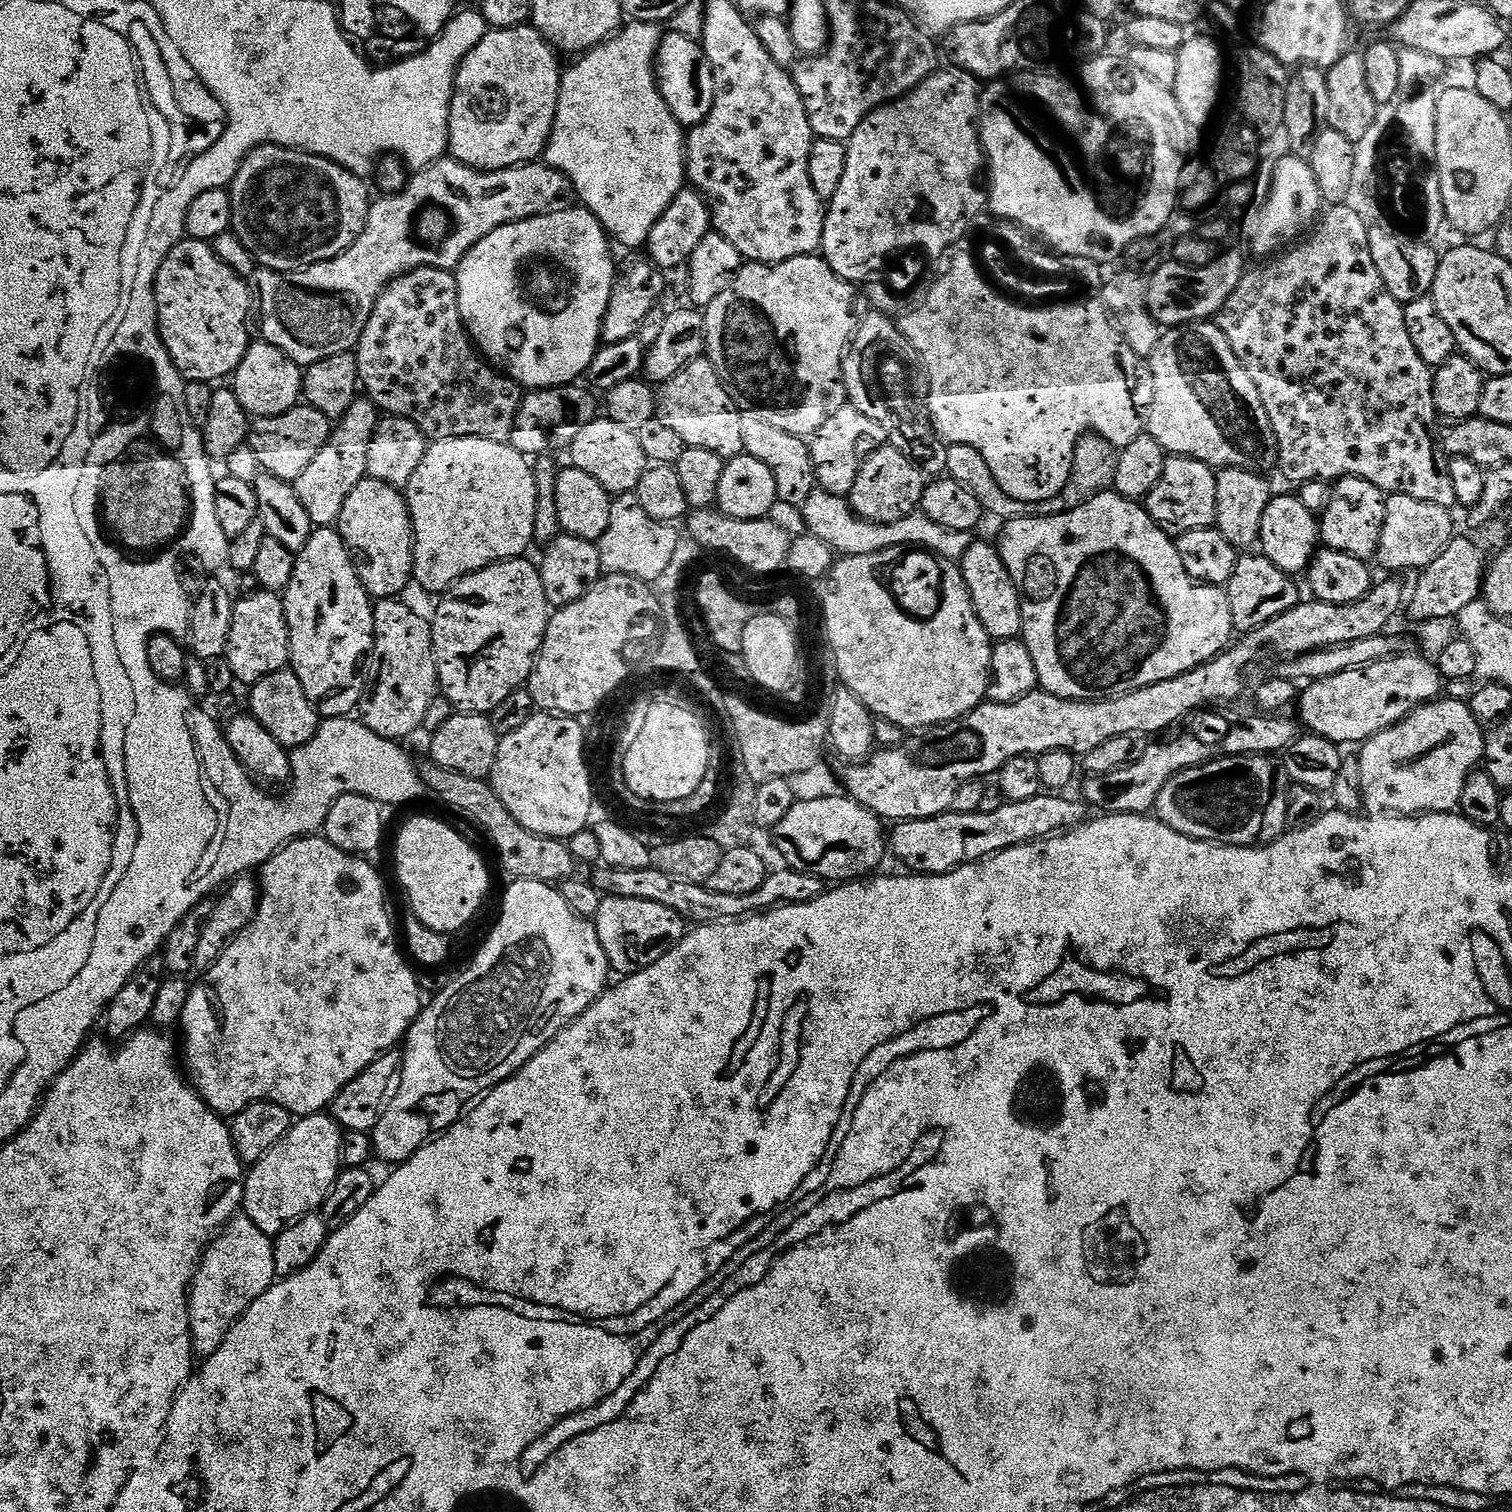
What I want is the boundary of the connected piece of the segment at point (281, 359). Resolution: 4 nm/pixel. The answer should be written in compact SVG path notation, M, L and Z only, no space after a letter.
M249 343L242 362L235 370L235 380L234 391L238 402L242 402L242 406L252 418L277 416L296 407L302 400L304 373L301 365L295 364L289 356L282 354L282 350L278 350L273 344Z

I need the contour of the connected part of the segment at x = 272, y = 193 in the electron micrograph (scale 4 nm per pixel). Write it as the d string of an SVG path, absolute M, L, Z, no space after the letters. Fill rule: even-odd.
M263 144L244 159L230 185L232 198L231 231L250 250L261 269L270 272L296 272L318 262L340 256L360 237L366 226L370 199L361 177L338 166L333 160L300 152L297 148L283 148L277 144Z

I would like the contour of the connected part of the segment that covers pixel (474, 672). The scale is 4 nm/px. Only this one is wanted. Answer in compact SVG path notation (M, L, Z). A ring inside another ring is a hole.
M528 558L503 560L464 576L443 593L436 617L431 617L432 641L436 651L436 679L439 691L456 710L464 714L491 714L505 698L525 687L546 634L550 605L542 586L539 567Z

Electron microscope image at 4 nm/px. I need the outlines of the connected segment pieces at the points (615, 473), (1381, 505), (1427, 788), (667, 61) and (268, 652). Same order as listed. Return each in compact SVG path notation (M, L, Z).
M597 418L590 422L590 426L585 426L578 438L574 438L570 455L571 467L590 474L590 478L597 480L613 497L635 492L638 482L642 482L642 474L650 466L646 454L642 454L642 446L635 432L607 418Z
M1353 476L1335 481L1331 493L1330 506L1323 509L1322 519L1319 521L1323 547L1345 552L1365 562L1371 561L1371 556L1373 559L1380 550L1388 496L1378 486L1374 486L1374 482Z
M1441 698L1432 701L1430 704L1423 704L1415 711L1410 713L1402 722L1394 725L1392 728L1382 730L1377 736L1371 736L1365 740L1359 749L1358 759L1362 766L1362 790L1364 791L1365 801L1376 808L1385 808L1385 813L1395 814L1397 816L1423 816L1429 812L1456 812L1460 807L1462 798L1462 786L1466 786L1466 778L1470 778L1472 772L1481 767L1484 759L1484 742L1486 739L1485 729L1474 718L1474 714L1468 709L1467 703L1460 700L1447 700Z
M678 32L661 35L654 55L654 79L660 89L660 99L667 115L673 116L681 126L700 124L708 117L714 100L714 90L706 86L703 47L693 37L692 40Z
M256 590L253 596L240 599L233 605L231 636L226 659L237 683L245 686L257 684L266 674L283 672L289 667L290 634L284 613L284 601L277 593Z

